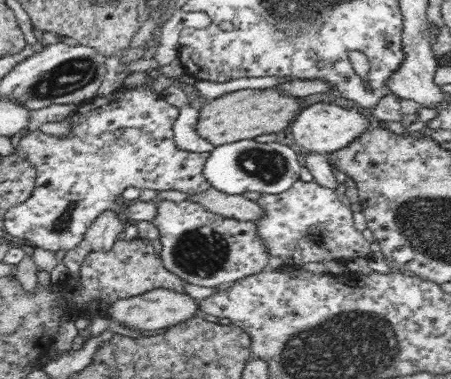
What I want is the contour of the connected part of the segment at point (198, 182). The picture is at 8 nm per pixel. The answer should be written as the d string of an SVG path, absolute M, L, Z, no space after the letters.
M123 88L116 95L110 98L98 96L97 98L92 98L91 100L86 100L78 104L74 112L66 115L62 120L67 126L67 131L63 135L51 135L42 132L39 128L34 131L28 131L21 139L19 139L19 143L16 147L18 148L19 153L25 156L26 160L28 160L33 166L35 172L34 188L32 189L30 196L26 198L25 201L11 206L4 213L3 230L6 232L6 236L12 236L12 238L17 238L18 240L27 240L38 248L48 249L50 251L54 251L59 248L70 250L76 246L84 245L85 232L89 229L90 222L92 222L94 218L106 209L114 210L114 213L120 214L120 218L122 218L122 212L128 204L128 202L121 196L121 192L126 188L126 186L135 186L139 189L154 189L158 192L161 190L178 190L178 192L184 192L186 194L198 194L210 188L209 184L205 181L205 178L202 178L201 175L204 161L209 155L209 152L204 152L204 154L190 153L184 150L178 150L177 146L174 144L171 128L174 119L178 116L178 113L178 107L166 103L162 98L162 93L152 93L150 89L143 88Z

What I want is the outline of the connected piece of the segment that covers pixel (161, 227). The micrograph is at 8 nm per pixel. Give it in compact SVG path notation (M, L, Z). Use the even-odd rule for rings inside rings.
M162 199L155 207L156 216L151 223L156 227L157 239L162 245L162 265L184 283L219 288L265 269L269 254L257 238L253 221L224 218L206 212L197 202L187 200Z

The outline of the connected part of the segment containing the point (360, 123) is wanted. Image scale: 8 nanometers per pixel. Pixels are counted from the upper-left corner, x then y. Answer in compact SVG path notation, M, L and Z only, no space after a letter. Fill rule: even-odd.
M315 103L297 112L290 123L290 134L294 142L304 150L329 155L348 146L357 136L374 125L372 120L360 115L355 106L352 109L346 109L330 103Z

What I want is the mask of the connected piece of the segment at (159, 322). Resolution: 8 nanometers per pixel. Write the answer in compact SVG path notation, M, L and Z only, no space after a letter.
M160 287L136 297L118 300L106 308L105 314L112 316L113 320L122 326L130 326L133 329L158 330L182 324L182 322L194 318L196 312L199 312L199 303L190 294Z

